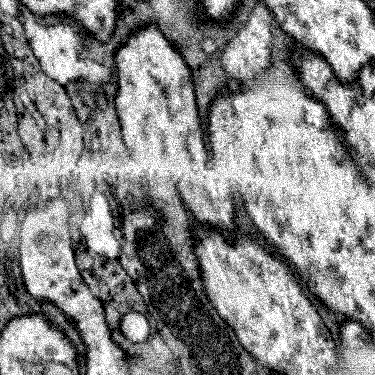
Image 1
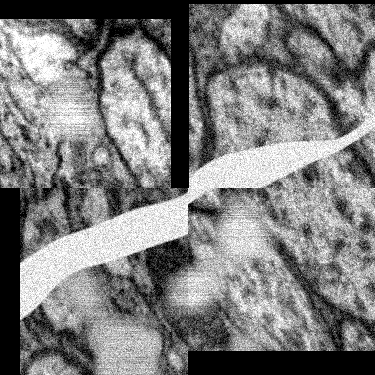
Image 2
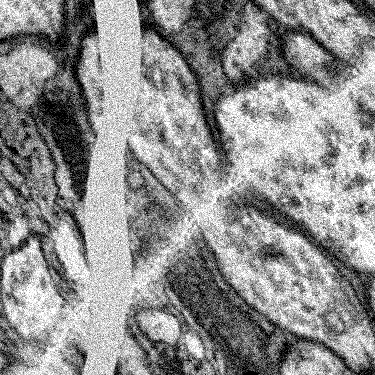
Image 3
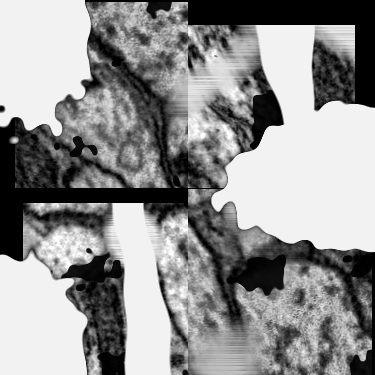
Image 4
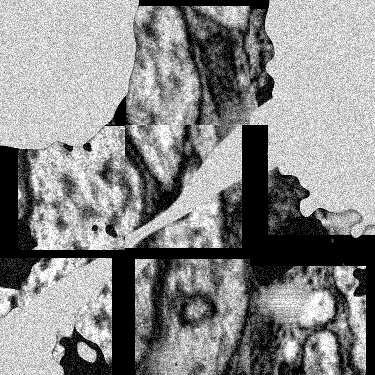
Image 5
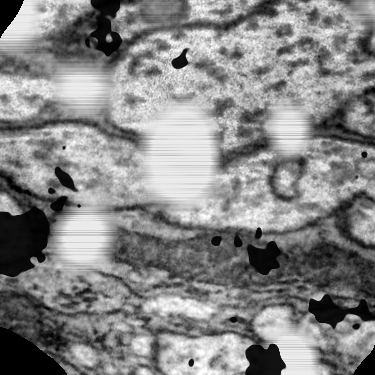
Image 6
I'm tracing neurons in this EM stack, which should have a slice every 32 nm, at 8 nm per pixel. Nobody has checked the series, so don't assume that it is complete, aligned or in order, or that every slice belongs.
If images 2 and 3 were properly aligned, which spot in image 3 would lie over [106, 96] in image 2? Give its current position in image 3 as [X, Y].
[96, 114]

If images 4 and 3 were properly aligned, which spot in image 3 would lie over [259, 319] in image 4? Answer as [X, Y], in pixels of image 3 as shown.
[242, 139]

